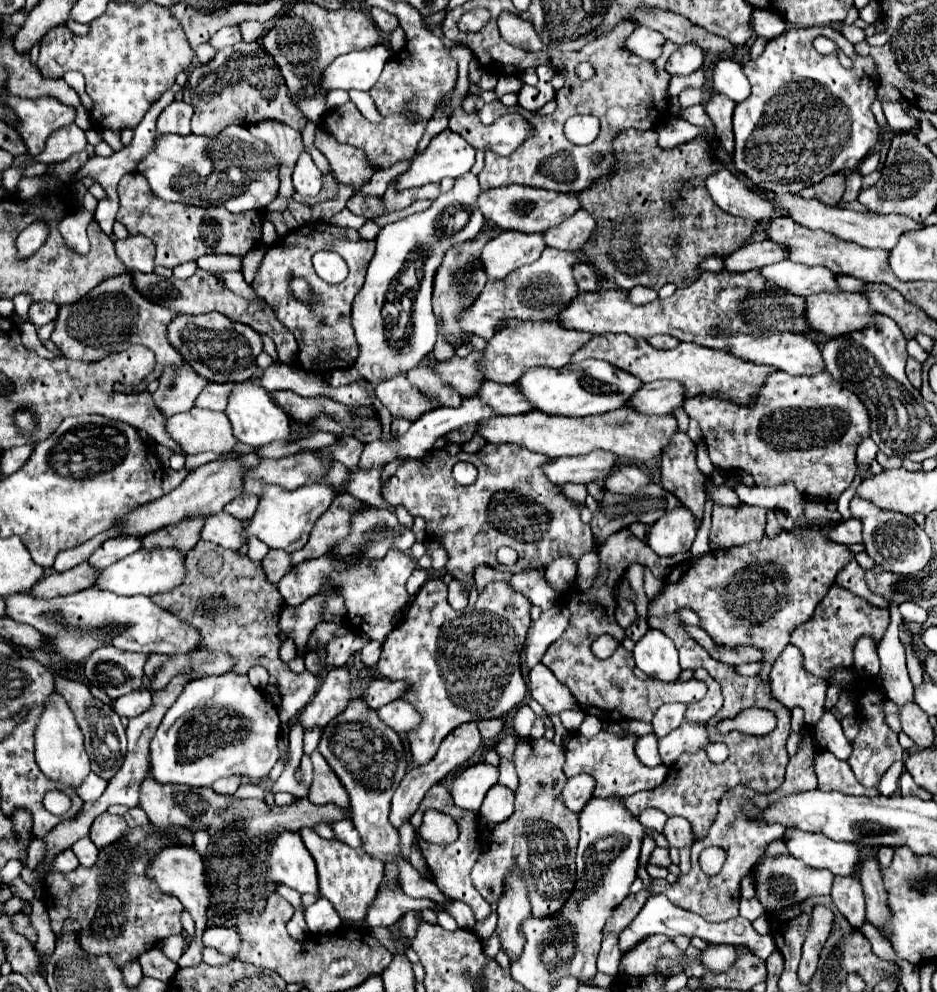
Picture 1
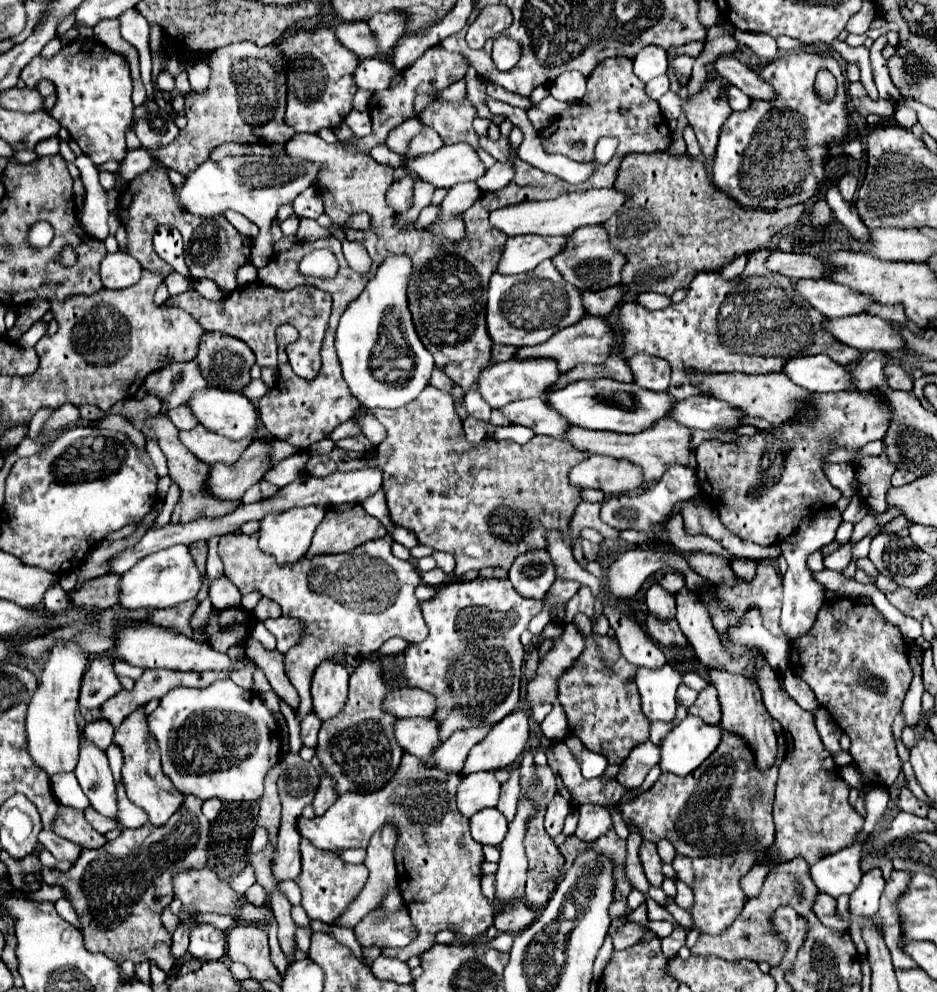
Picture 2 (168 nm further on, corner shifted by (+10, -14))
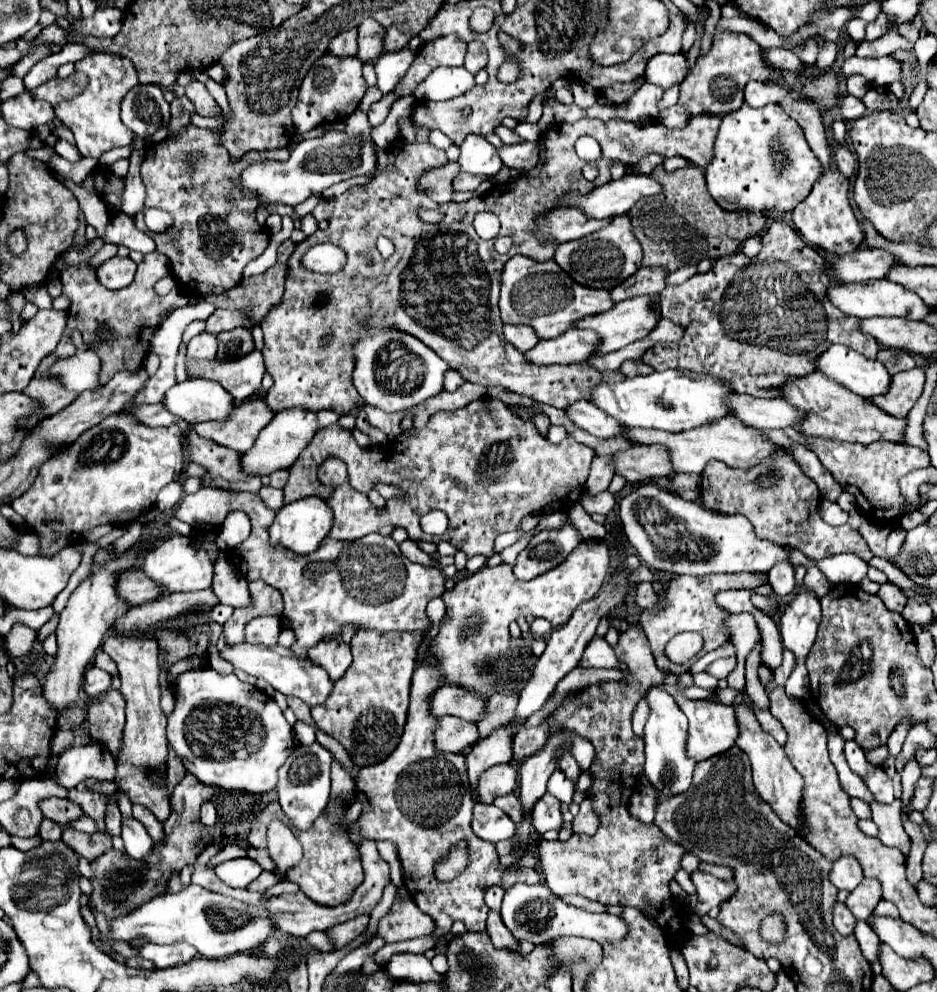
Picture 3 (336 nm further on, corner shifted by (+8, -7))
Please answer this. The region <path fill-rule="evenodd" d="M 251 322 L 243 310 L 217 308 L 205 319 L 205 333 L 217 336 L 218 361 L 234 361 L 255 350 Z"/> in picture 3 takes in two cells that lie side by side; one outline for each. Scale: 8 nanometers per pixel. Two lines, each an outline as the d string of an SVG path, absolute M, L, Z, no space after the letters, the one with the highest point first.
M217 308L205 319L205 333L215 336L222 331L231 331L238 327L251 328L251 322L243 310Z
M238 327L217 335L218 361L234 361L255 350L250 328Z

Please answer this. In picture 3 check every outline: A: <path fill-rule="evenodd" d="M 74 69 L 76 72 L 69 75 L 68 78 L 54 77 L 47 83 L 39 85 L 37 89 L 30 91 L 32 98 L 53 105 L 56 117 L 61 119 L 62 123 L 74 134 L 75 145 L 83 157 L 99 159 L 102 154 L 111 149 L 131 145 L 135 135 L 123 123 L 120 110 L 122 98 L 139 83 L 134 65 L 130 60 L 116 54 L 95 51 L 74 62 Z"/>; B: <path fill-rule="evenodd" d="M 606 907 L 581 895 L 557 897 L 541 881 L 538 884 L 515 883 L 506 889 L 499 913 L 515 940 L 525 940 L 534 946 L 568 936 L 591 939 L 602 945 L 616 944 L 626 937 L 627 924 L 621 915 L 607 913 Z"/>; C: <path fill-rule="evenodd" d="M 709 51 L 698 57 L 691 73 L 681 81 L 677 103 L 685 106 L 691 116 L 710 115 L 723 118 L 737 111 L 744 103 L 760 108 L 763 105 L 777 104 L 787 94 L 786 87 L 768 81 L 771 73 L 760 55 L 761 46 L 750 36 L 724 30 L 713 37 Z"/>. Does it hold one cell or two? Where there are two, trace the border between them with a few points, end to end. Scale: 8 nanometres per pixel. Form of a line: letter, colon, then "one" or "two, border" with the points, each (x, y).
A: two, border (76, 72), (79, 71), (86, 75), (85, 87), (77, 95), (62, 99), (53, 106)
B: two, border (559, 898), (591, 912), (605, 912)
C: two, border (767, 81), (751, 79), (742, 89), (745, 102)

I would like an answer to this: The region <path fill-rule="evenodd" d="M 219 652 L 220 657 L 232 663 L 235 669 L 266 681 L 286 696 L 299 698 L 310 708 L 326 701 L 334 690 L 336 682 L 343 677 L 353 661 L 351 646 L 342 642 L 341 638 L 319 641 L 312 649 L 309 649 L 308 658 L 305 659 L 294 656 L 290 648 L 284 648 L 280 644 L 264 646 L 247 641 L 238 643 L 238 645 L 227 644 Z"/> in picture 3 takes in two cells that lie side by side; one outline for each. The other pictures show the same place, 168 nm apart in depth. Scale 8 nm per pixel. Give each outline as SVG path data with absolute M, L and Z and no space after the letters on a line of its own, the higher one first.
M341 638L319 641L309 649L308 658L314 665L325 669L335 684L343 677L353 661L351 646L342 642Z
M251 642L238 643L238 645L226 645L219 651L220 657L232 663L235 669L245 671L269 683L271 687L286 696L293 696L304 701L308 707L313 708L320 705L334 690L335 683L330 680L326 670L314 665L309 658L301 659L294 656L290 648L284 648L280 644L264 646Z

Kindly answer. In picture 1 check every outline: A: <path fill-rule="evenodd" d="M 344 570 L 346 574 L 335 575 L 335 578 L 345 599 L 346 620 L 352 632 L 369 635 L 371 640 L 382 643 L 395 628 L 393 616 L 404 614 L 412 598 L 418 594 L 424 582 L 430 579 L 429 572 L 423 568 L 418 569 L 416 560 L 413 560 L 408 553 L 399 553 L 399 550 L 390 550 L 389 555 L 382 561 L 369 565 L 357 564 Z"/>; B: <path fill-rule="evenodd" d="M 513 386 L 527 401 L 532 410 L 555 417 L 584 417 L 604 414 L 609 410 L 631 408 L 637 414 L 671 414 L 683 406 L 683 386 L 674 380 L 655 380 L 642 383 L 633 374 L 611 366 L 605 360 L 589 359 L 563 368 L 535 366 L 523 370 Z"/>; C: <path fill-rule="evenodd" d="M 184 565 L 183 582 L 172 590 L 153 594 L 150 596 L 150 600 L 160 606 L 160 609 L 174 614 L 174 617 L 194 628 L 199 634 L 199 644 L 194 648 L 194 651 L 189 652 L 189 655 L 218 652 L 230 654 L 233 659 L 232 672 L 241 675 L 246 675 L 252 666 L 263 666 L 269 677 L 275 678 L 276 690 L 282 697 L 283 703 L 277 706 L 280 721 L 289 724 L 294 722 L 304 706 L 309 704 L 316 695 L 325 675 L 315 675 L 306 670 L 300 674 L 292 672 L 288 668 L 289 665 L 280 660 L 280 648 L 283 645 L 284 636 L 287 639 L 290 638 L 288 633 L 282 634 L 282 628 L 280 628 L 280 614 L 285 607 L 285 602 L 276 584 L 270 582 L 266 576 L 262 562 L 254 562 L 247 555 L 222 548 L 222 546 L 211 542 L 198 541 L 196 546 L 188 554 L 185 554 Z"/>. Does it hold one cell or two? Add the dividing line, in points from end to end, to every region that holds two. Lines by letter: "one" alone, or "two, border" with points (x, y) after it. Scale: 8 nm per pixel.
A: two, border (416, 567), (405, 583), (405, 590), (412, 597)
B: two, border (643, 383), (630, 396), (626, 404), (627, 406)
C: one

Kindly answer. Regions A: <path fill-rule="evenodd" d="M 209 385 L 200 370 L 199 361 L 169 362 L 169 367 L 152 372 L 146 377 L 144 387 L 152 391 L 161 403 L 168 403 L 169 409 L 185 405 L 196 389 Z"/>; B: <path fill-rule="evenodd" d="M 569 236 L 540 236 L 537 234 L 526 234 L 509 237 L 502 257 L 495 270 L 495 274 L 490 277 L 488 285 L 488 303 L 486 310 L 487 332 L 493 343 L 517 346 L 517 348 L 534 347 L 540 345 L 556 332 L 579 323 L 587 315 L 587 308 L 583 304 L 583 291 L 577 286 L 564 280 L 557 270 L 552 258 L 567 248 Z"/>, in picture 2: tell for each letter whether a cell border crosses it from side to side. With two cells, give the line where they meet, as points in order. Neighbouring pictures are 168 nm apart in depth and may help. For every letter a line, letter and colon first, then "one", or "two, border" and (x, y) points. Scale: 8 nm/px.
A: one
B: two, border (551, 259), (543, 259), (530, 271), (513, 274), (495, 273)

